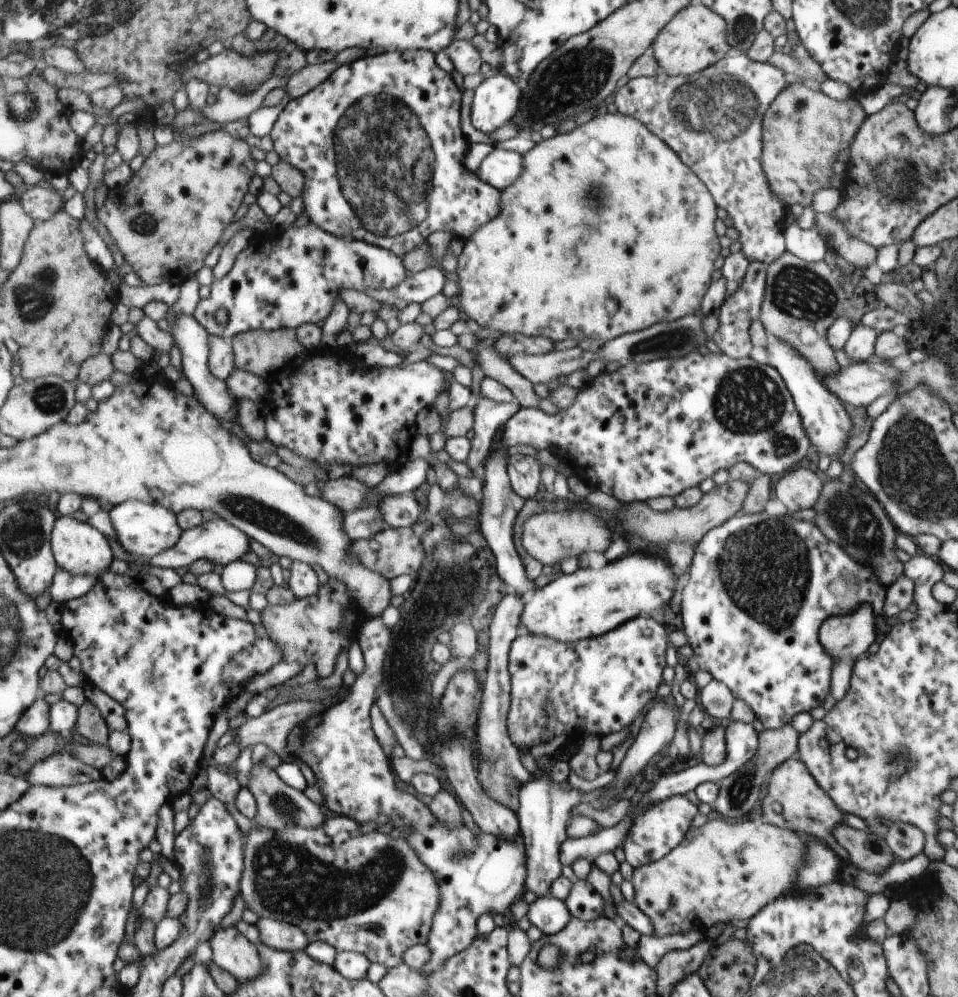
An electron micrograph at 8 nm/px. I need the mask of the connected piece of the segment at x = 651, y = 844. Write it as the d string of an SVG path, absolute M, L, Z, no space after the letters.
M684 795L670 796L651 804L645 812L641 812L634 818L627 830L627 836L621 845L625 856L624 861L634 869L663 858L683 840L683 836L689 830L691 820L697 813L698 808Z

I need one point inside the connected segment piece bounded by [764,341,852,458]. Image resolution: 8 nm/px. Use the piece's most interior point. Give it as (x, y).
(825, 421)

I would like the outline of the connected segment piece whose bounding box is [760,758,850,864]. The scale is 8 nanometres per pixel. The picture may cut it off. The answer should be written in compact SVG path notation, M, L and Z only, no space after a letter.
M790 758L783 764L775 766L769 776L769 784L765 791L767 794L763 795L761 804L760 821L762 823L769 824L769 826L783 826L787 830L797 830L801 834L815 836L825 841L846 864L850 863L848 852L837 844L834 836L837 826L844 824L843 817L846 814L829 798L803 762Z

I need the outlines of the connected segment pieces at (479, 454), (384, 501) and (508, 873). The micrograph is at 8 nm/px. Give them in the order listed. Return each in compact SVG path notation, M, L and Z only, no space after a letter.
M475 375L470 386L470 392L473 394L473 439L468 457L464 461L471 472L471 476L477 477L477 469L484 468L484 460L490 450L491 440L495 430L507 422L521 406L515 401L503 404L493 402L493 399L485 398L477 390L480 377Z
M412 493L385 495L377 502L385 527L410 527L417 522L421 507Z
M381 616L368 618L364 620L356 630L356 638L362 657L364 668L360 675L355 676L355 682L351 686L349 696L337 704L337 706L327 709L319 722L319 726L307 730L307 736L297 750L297 757L305 762L313 771L318 785L322 788L325 795L325 809L329 813L336 815L345 815L355 819L360 825L365 822L373 822L375 826L382 826L390 822L393 828L403 828L407 826L407 834L404 839L409 843L416 854L421 858L425 866L436 877L440 887L440 906L432 918L432 928L428 932L429 960L425 966L421 966L423 976L429 981L429 976L439 969L449 957L453 957L467 946L471 945L471 940L475 940L475 920L479 914L493 916L501 912L511 904L511 900L521 892L525 886L525 878L528 878L528 856L526 855L525 842L521 834L517 834L513 840L509 838L497 838L495 834L479 832L474 835L470 829L461 824L457 828L452 828L437 819L425 801L411 798L407 792L401 792L395 788L393 778L387 768L387 760L371 732L369 726L369 708L375 702L375 693L377 688L384 682L384 662L388 656L387 650L389 644L389 628L383 626Z

